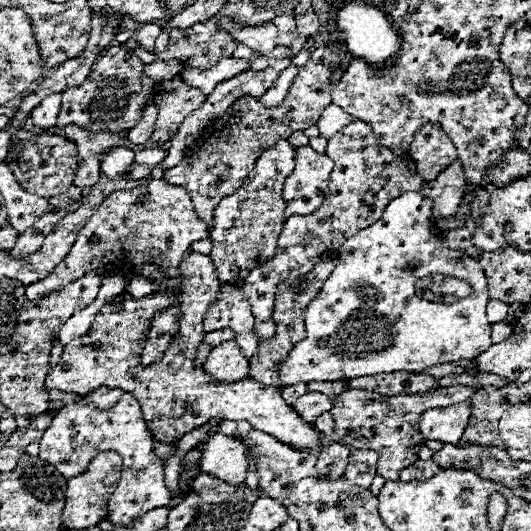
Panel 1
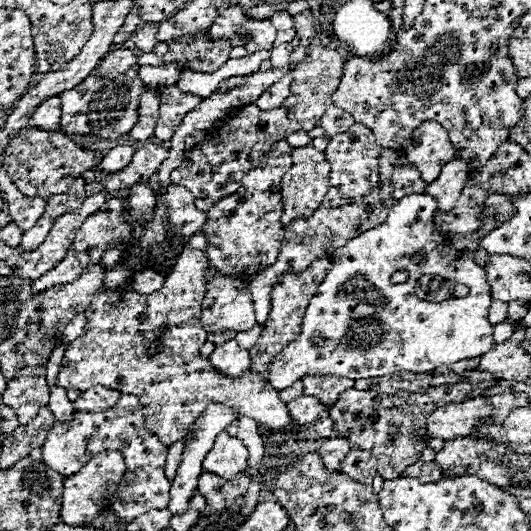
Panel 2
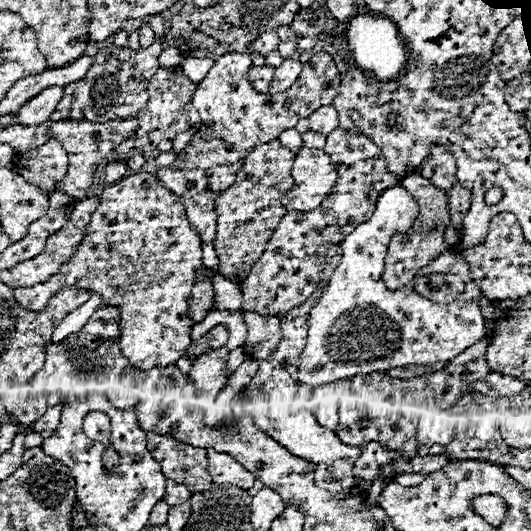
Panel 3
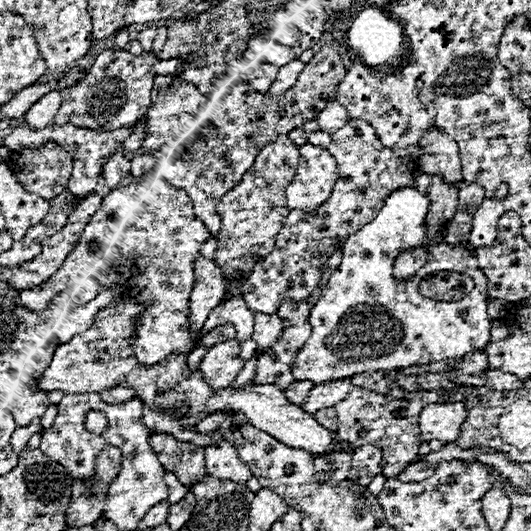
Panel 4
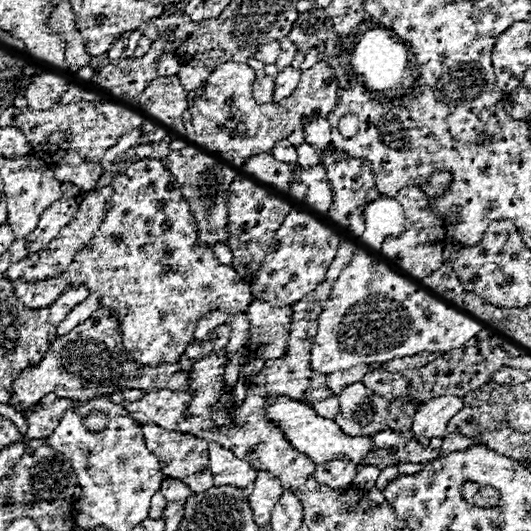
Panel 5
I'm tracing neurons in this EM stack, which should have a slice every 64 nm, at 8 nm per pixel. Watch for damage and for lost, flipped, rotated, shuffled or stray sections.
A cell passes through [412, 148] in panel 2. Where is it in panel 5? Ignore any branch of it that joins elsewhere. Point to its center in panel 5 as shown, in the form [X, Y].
[437, 185]

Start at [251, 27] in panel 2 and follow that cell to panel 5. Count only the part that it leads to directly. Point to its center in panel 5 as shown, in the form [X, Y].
[268, 54]

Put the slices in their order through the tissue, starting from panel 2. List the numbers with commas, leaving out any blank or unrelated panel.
2, 1, 4, 3, 5

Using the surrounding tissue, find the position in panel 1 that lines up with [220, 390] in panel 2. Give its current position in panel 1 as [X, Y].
[220, 390]

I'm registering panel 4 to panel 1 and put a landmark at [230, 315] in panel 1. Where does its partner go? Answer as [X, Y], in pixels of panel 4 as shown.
[232, 312]

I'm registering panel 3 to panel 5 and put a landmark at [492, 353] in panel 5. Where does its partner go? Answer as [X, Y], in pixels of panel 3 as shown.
[482, 365]

